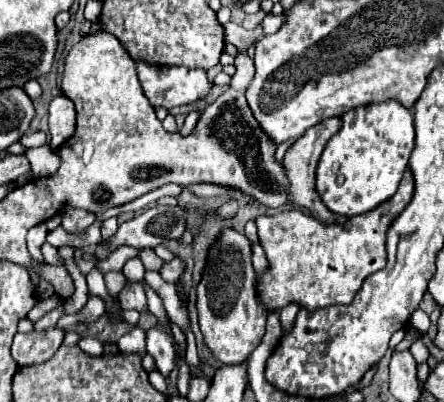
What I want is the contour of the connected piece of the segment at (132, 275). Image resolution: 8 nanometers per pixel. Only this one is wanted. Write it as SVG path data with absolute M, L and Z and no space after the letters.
M128 259L124 265L124 275L128 281L142 281L144 279L144 265L140 259Z

